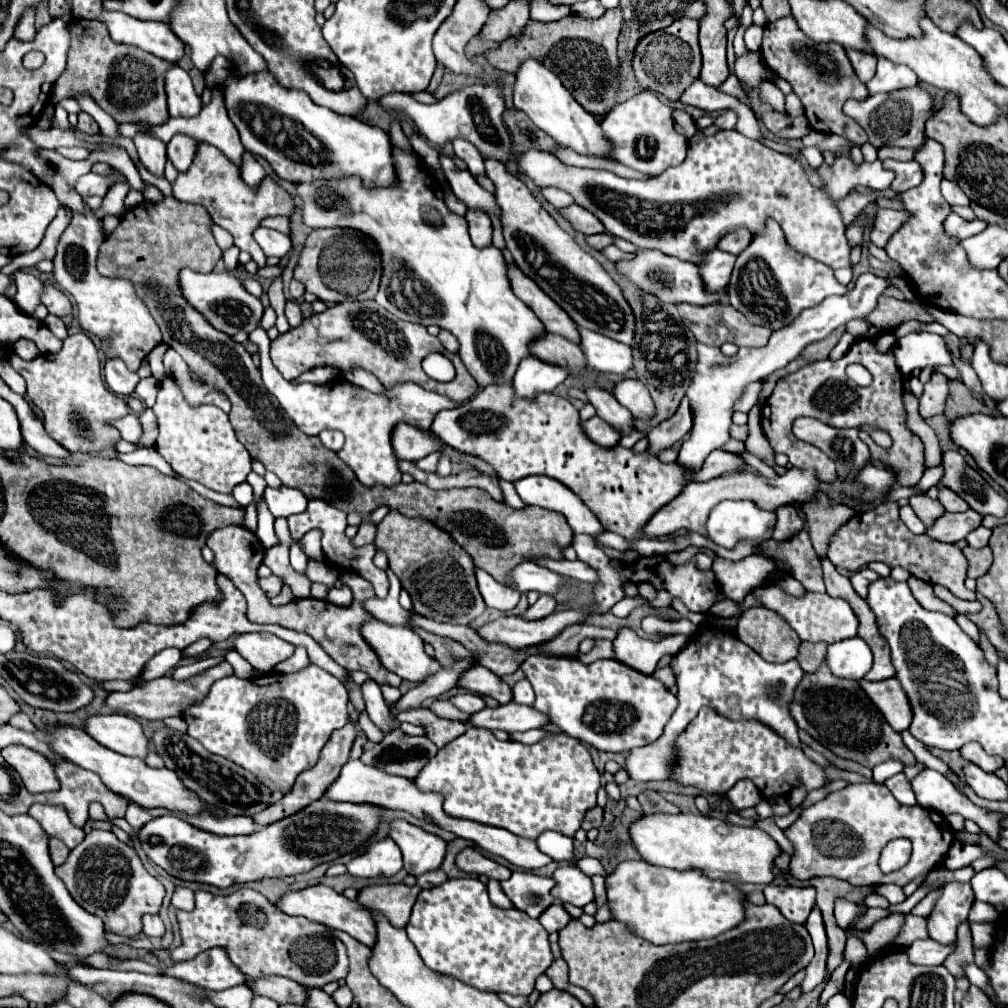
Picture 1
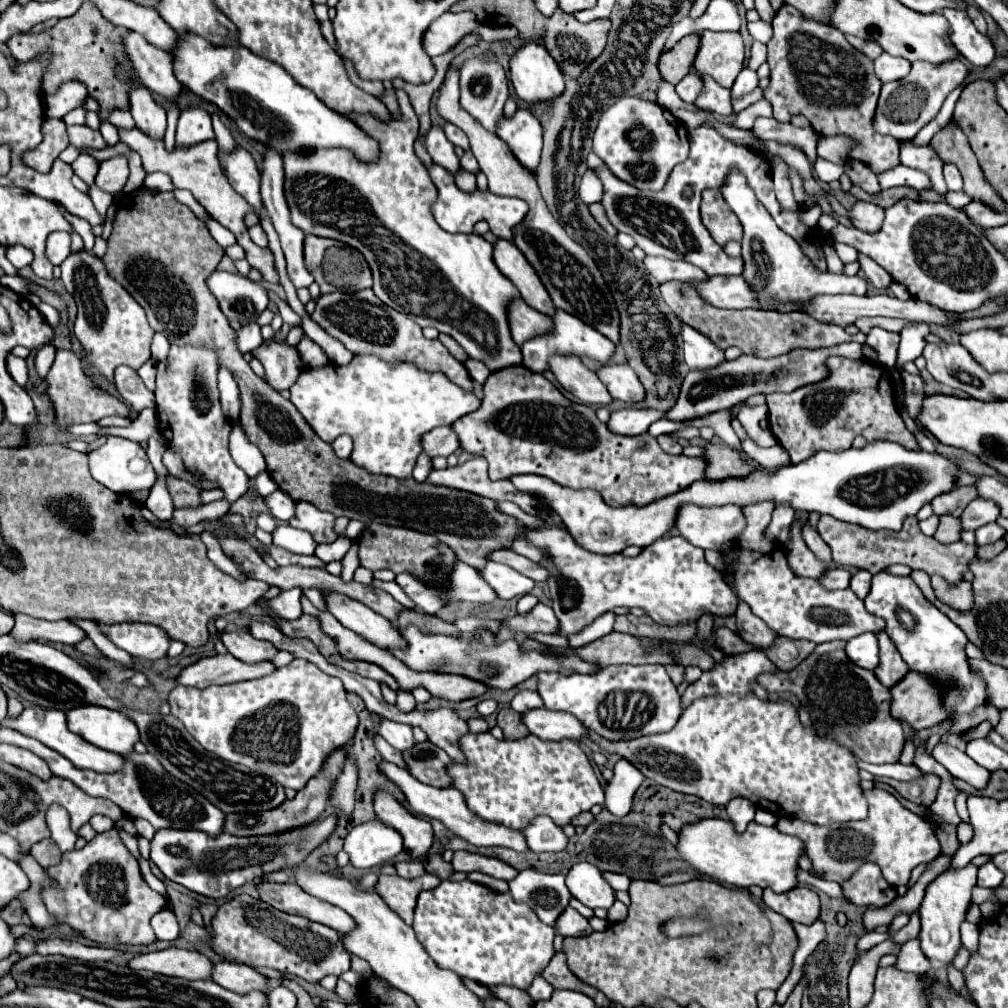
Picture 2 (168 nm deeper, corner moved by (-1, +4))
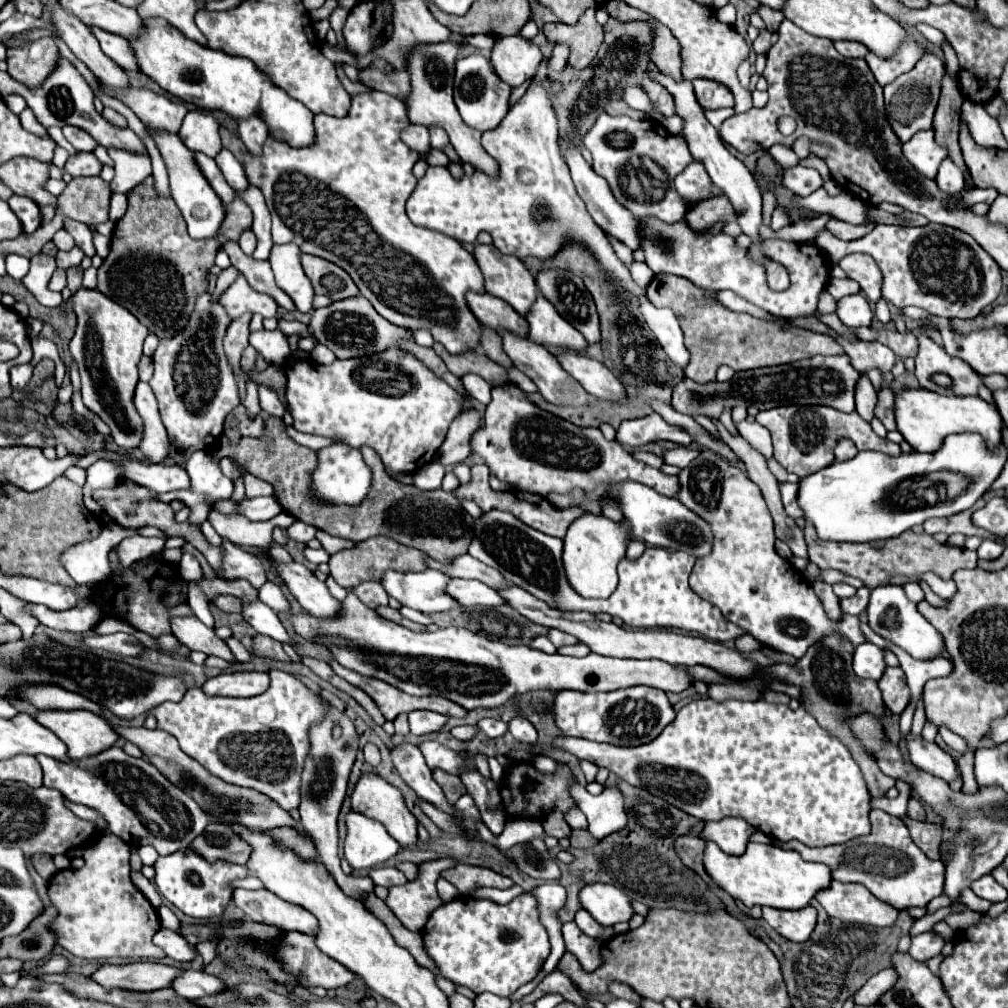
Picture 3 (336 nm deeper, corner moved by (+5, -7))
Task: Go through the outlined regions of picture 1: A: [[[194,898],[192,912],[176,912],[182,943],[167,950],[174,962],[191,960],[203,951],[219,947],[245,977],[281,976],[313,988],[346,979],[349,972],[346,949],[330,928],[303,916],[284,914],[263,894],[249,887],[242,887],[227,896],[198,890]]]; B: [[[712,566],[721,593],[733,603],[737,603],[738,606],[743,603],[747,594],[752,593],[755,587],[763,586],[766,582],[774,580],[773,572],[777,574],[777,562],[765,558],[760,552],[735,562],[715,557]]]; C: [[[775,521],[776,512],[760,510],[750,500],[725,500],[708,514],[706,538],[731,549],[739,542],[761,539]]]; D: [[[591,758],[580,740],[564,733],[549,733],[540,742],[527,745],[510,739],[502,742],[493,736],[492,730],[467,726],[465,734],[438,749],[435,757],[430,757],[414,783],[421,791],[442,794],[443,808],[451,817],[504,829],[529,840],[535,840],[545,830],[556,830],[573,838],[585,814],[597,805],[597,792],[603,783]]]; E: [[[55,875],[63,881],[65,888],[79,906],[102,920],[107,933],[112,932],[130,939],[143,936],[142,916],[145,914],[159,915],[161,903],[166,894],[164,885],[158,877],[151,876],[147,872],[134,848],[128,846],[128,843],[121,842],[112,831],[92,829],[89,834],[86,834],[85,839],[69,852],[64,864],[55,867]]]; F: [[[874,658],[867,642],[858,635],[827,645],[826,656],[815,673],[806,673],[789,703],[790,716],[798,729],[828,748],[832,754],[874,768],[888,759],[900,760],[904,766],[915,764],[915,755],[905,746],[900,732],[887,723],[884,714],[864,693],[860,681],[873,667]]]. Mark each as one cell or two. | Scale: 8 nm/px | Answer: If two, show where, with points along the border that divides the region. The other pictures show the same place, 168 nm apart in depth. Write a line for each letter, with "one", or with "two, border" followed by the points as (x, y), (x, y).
A: one
B: one
C: one
D: one
E: one
F: two, border (823, 661), (835, 676), (854, 678), (859, 681)

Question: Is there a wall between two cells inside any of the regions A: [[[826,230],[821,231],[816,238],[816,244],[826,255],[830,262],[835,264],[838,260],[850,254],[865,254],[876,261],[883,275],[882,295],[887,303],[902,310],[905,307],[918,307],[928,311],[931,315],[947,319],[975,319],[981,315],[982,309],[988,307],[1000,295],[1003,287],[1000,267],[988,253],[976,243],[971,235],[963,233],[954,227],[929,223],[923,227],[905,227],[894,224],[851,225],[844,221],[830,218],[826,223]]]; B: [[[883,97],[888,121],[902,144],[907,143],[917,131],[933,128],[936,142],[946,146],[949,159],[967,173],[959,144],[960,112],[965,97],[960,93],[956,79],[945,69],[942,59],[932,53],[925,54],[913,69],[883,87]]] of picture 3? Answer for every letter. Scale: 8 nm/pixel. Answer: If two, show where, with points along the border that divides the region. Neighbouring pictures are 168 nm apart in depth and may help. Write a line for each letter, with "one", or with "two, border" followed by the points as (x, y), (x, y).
A: two, border (874, 225), (867, 233), (853, 240), (841, 240), (826, 230)
B: two, border (945, 69), (940, 81), (940, 92), (932, 117), (933, 127)

